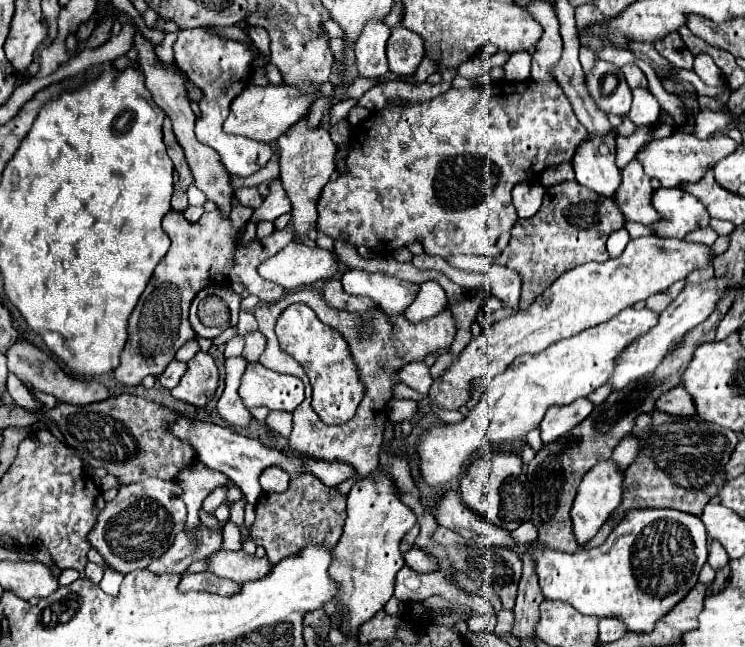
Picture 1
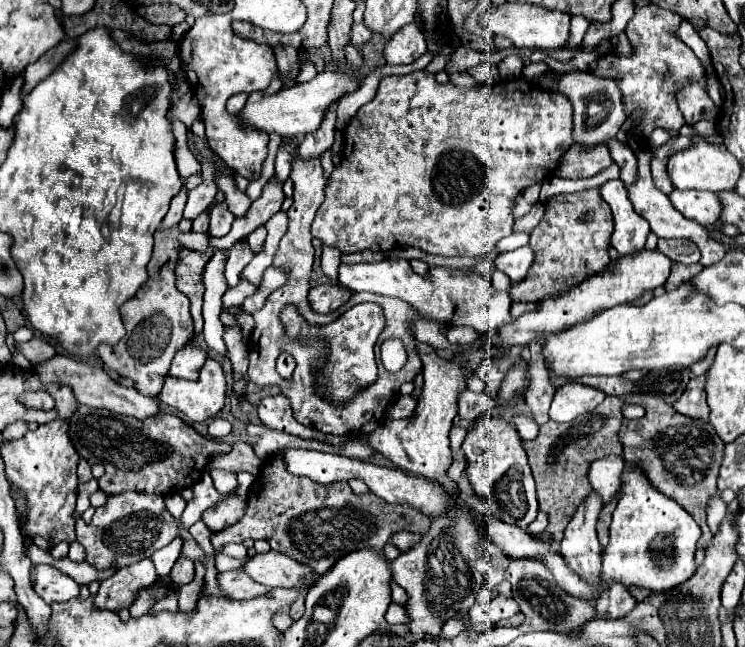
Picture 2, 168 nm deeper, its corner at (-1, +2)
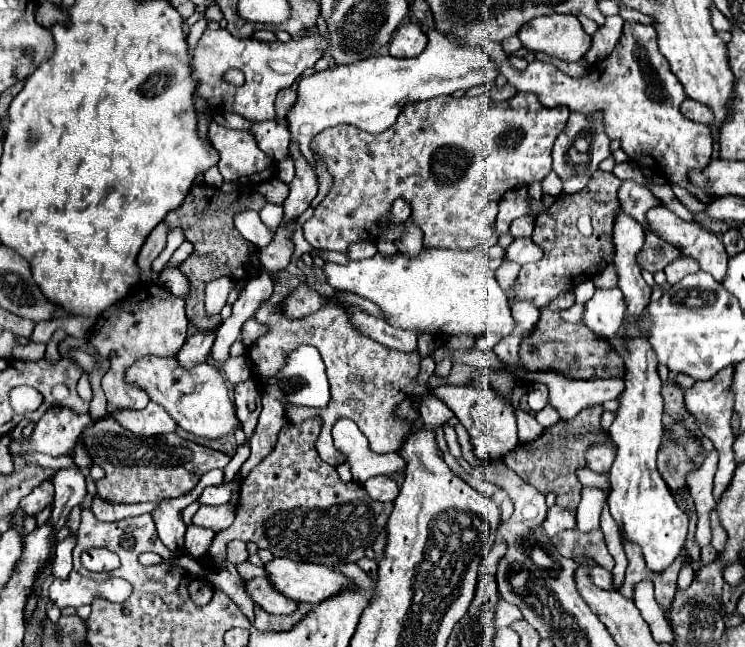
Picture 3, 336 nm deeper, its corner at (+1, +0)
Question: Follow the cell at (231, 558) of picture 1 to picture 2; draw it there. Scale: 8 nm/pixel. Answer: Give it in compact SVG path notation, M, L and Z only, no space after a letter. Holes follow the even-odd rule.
M269 551L269 553L257 553L255 557L247 557L245 571L253 581L267 585L267 587L311 587L315 583L317 573L303 563L297 563L295 559Z

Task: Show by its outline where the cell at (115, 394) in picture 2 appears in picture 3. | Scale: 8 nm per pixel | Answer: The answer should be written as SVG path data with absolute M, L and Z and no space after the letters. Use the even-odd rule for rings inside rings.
M151 401L145 409L135 411L135 409L121 409L115 415L115 421L119 425L123 425L125 429L129 429L135 435L143 435L143 437L157 437L157 435L167 435L173 433L177 423L173 421L173 417L155 401Z

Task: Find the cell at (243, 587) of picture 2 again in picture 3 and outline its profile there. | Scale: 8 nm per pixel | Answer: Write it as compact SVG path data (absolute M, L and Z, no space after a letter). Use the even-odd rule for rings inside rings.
M253 577L245 581L245 591L249 593L249 597L263 607L267 613L275 613L275 615L289 615L297 609L297 601L287 599L285 595L281 595L279 591L275 591L269 583L267 577Z

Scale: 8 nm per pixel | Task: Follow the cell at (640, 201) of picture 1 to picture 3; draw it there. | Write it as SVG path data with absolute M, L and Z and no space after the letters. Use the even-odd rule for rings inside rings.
M659 203L659 205L655 205L655 207L649 209L649 213L647 213L647 225L649 225L649 231L651 231L651 233L655 233L655 235L661 237L663 241L671 243L673 247L681 249L687 257L697 259L697 261L701 263L701 269L707 271L707 273L711 273L717 281L723 279L723 275L725 275L725 271L727 271L727 251L725 251L721 239L719 239L715 233L711 233L711 231L705 229L705 227L699 227L697 223L689 223L689 221L679 219L679 217L677 217L673 211L669 211L663 203Z

